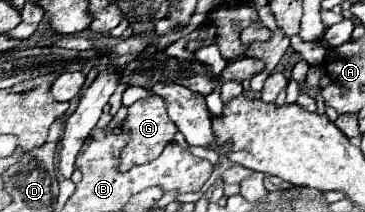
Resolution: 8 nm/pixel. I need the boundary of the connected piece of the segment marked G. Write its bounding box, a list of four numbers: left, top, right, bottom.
[118,95,178,171]

